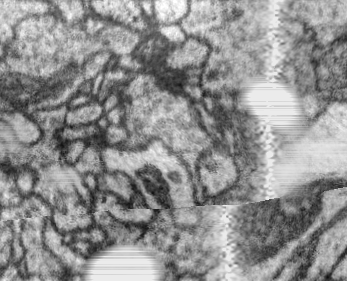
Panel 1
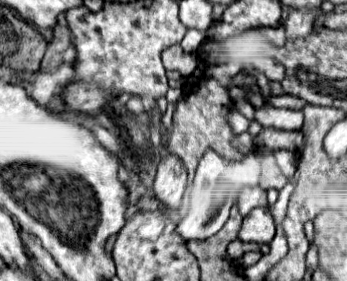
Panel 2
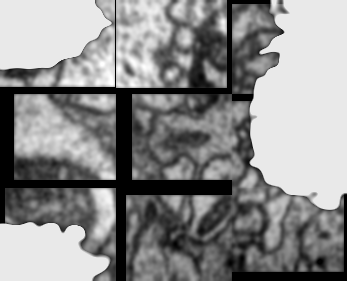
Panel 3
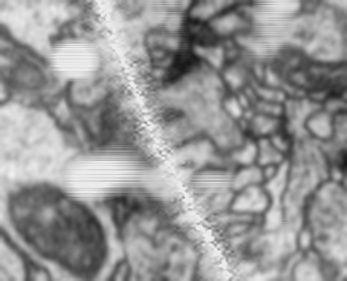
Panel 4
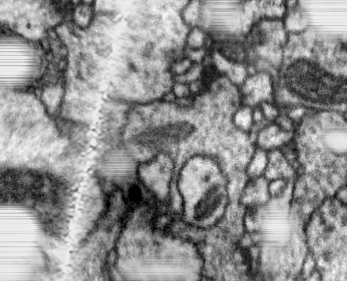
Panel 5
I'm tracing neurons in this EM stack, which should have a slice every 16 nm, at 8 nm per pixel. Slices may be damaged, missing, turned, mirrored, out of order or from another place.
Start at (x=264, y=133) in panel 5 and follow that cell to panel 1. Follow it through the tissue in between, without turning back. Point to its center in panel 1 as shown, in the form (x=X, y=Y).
(x=81, y=133)

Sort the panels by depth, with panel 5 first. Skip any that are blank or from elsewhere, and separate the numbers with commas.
5, 3, 4, 2, 1

